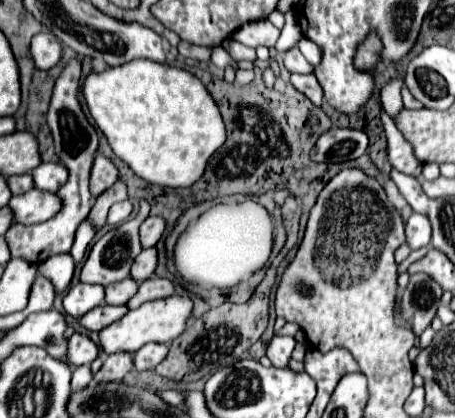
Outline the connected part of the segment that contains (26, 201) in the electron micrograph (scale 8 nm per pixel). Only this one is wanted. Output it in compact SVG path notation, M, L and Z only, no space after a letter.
M31 189L23 195L13 195L7 205L13 211L13 221L23 225L51 219L61 209L61 201L55 193L43 193L39 189Z

